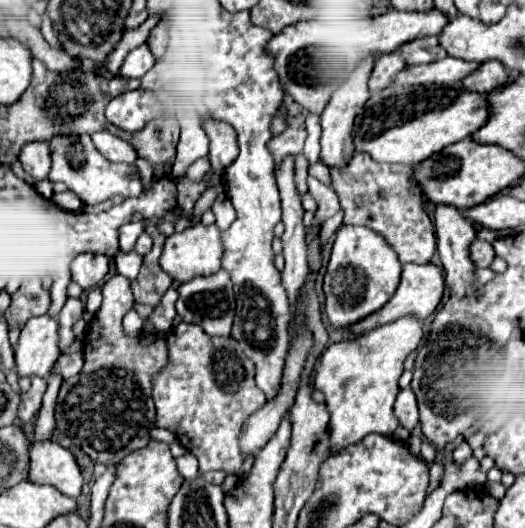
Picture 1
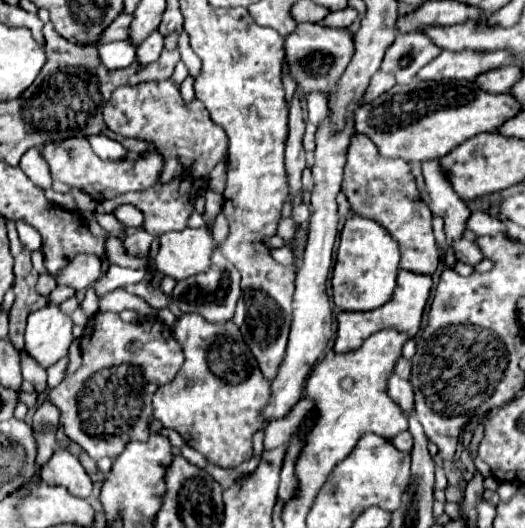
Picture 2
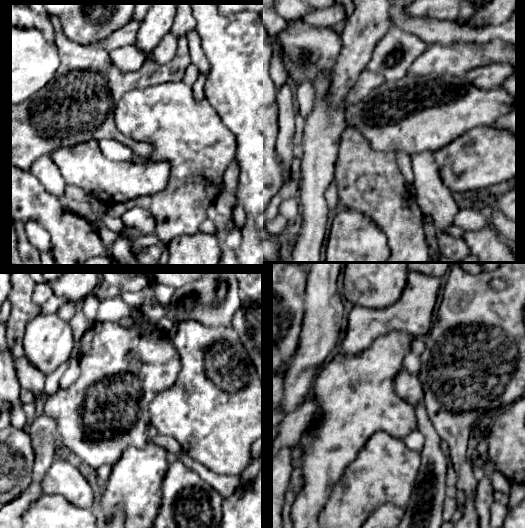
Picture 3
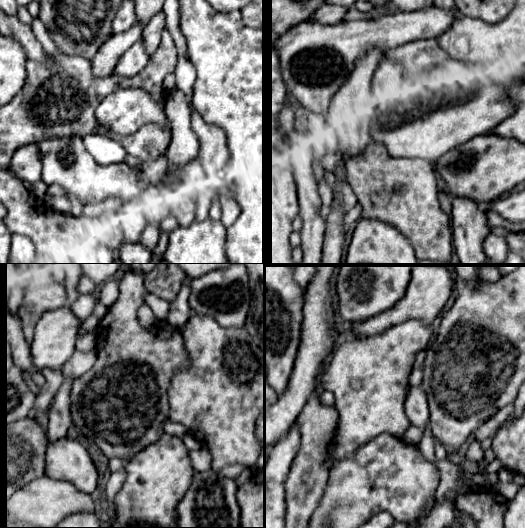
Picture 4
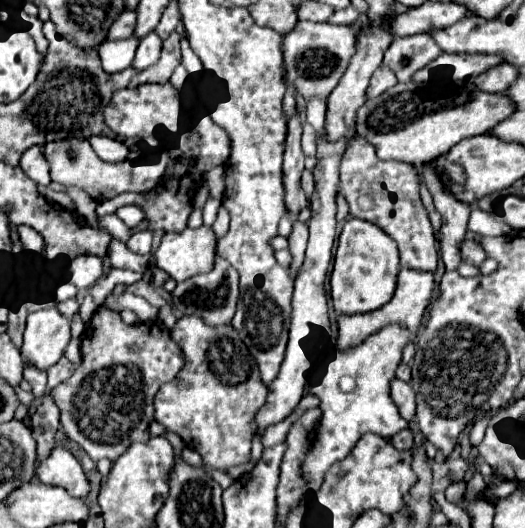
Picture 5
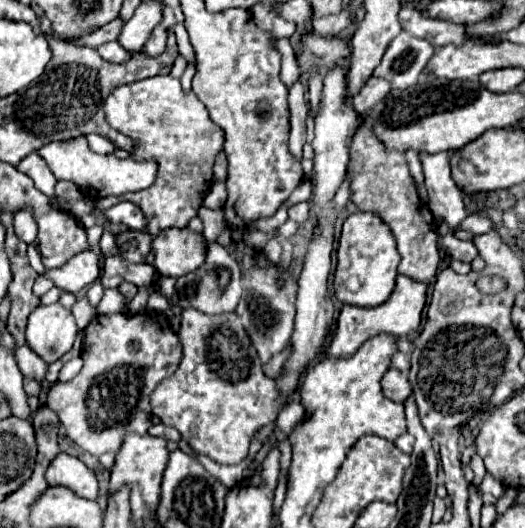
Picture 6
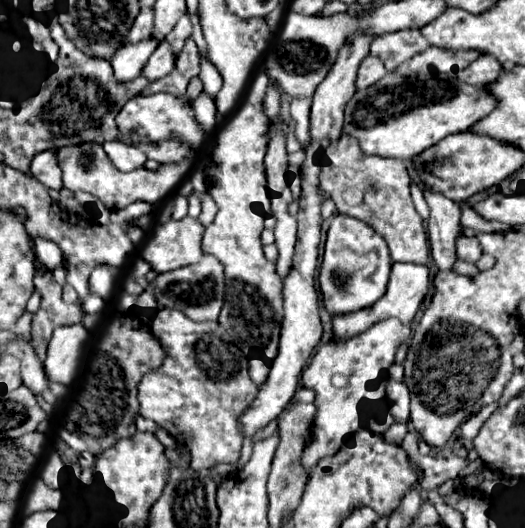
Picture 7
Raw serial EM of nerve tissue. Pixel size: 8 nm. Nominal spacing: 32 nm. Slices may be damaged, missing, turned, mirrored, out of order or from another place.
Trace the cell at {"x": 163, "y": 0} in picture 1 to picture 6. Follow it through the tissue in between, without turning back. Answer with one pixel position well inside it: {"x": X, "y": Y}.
{"x": 135, "y": 34}

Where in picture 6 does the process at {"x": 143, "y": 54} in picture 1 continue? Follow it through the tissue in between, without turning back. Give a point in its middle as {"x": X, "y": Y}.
{"x": 157, "y": 43}

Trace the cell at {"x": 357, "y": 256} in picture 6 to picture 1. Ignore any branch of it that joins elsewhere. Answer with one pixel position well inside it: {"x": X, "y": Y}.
{"x": 363, "y": 275}

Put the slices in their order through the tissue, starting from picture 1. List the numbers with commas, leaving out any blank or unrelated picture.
1, 4, 7, 5, 2, 3, 6

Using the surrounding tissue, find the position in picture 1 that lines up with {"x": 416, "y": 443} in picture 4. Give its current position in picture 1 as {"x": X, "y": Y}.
{"x": 405, "y": 443}

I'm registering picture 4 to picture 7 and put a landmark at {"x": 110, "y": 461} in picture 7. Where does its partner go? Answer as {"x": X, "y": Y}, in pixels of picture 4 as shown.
{"x": 138, "y": 463}

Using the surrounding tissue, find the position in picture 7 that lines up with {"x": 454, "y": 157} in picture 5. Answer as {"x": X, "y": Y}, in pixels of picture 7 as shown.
{"x": 444, "y": 152}

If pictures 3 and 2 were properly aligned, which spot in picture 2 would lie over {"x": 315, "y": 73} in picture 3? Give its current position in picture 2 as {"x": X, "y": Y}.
{"x": 326, "y": 77}

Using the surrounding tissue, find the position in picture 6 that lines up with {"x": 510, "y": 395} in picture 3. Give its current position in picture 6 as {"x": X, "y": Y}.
{"x": 500, "y": 396}

